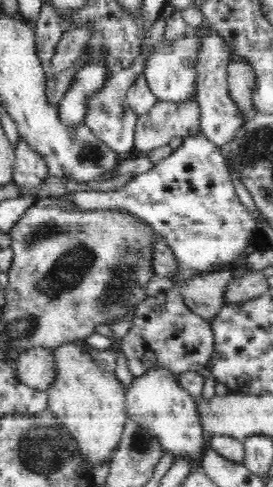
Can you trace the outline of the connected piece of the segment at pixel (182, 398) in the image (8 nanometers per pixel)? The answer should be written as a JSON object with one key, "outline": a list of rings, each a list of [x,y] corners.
{"outline":[[[150,368],[144,376],[134,378],[130,388],[125,390],[127,416],[138,423],[146,434],[154,438],[162,447],[164,455],[174,455],[174,458],[190,456],[194,462],[200,462],[208,448],[204,440],[204,431],[199,423],[199,413],[196,412],[196,398],[180,386],[170,370],[165,368]]]}

